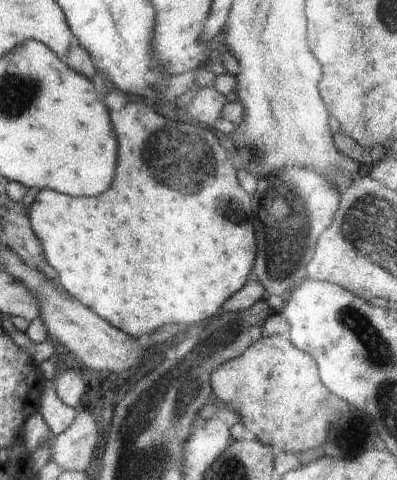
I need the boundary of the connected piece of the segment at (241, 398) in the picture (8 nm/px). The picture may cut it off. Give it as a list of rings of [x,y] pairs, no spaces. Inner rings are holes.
[[[261,336],[240,356],[214,368],[210,384],[219,404],[232,406],[256,438],[280,446],[284,452],[308,452],[320,446],[330,422],[336,422],[348,410],[344,400],[322,386],[314,358],[282,336]]]

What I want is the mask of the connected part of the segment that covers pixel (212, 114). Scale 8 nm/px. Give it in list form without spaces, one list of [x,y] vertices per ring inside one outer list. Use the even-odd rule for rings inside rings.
[[[200,87],[190,102],[190,114],[212,128],[212,124],[222,118],[223,109],[231,99],[231,96],[224,96],[213,88]]]

